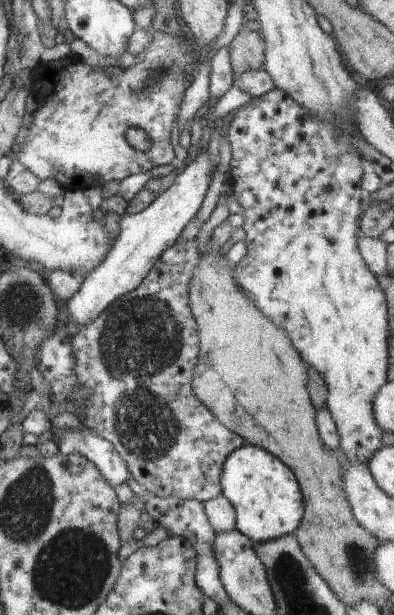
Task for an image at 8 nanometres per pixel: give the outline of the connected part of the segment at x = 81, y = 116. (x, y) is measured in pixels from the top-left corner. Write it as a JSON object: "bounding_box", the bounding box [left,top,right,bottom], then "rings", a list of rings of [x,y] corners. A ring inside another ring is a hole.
{"bounding_box":[16,31,204,190],"rings":[[[153,31],[152,42],[148,45],[148,48],[144,49],[140,54],[137,54],[136,63],[130,68],[122,69],[122,73],[119,76],[110,77],[102,68],[96,68],[94,70],[93,67],[86,65],[79,56],[72,54],[58,61],[41,62],[32,70],[32,79],[35,87],[32,112],[35,112],[35,114],[31,119],[32,123],[29,125],[29,128],[26,129],[26,132],[19,139],[16,148],[16,154],[18,155],[17,161],[24,165],[28,171],[32,172],[38,180],[55,180],[65,190],[85,189],[92,184],[104,185],[110,181],[121,182],[130,175],[147,173],[155,167],[172,163],[175,158],[172,147],[172,127],[175,126],[175,122],[180,114],[185,92],[188,90],[191,82],[193,82],[193,75],[191,73],[201,60],[204,60],[204,56],[195,47],[190,37],[185,36],[185,34],[183,36],[174,36],[165,32]],[[133,127],[134,129],[142,129],[146,133],[148,139],[150,139],[149,151],[138,151],[138,149],[132,148],[132,145],[128,143],[126,131]]]}

